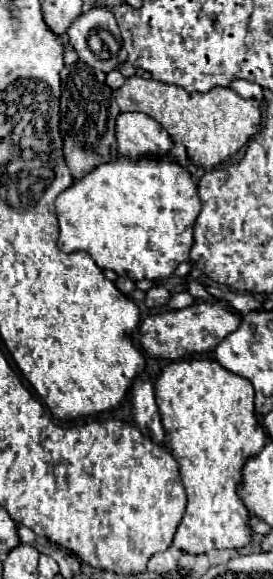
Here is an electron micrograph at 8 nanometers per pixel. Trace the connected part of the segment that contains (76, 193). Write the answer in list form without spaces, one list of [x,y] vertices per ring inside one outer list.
[[[118,155],[112,163],[100,163],[82,179],[74,179],[74,183],[56,197],[56,215],[60,223],[58,247],[64,253],[86,251],[100,269],[112,269],[132,281],[156,281],[172,275],[180,263],[190,261],[198,213],[200,197],[192,175],[172,155],[140,157],[136,161]]]

